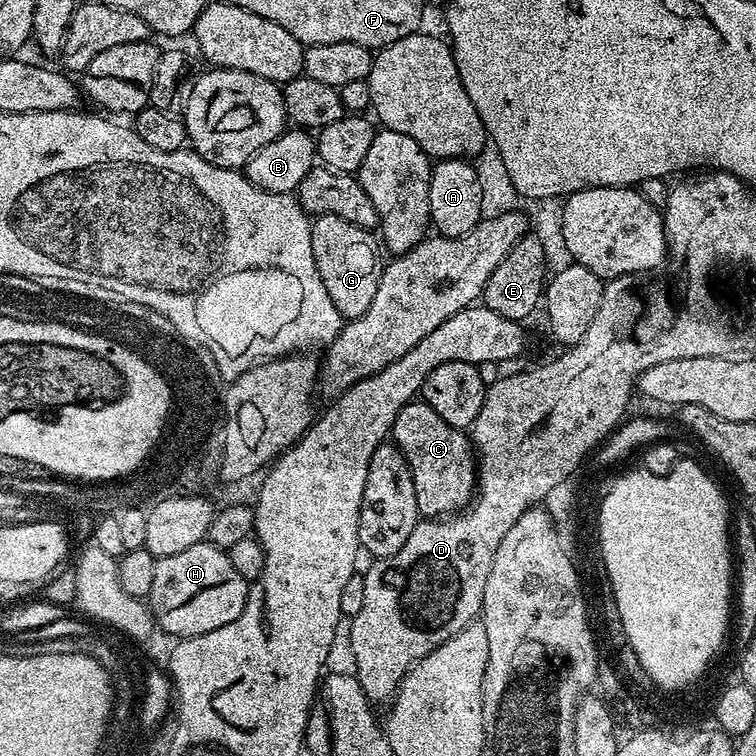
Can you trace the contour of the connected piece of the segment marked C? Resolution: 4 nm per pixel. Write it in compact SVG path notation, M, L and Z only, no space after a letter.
M413 402L402 406L390 436L408 460L421 517L443 518L472 503L478 483L478 468L474 463L474 445L461 429L438 418L428 404Z

